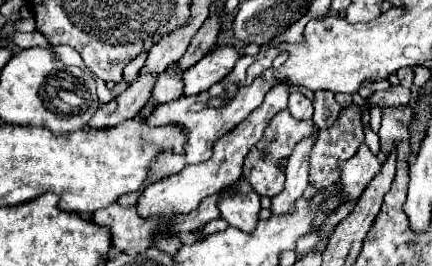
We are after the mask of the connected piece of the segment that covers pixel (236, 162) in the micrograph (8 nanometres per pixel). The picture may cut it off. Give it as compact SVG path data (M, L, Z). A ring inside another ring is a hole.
M277 84L273 86L267 96L265 102L255 108L251 112L251 116L247 116L247 120L243 120L243 124L239 124L239 128L233 128L227 136L219 138L213 146L213 156L207 162L199 162L195 166L187 166L177 174L171 174L151 186L145 188L145 192L139 196L137 206L139 206L139 214L141 216L153 216L153 218L173 218L175 214L187 214L191 210L195 210L199 206L199 202L205 196L211 196L223 188L227 188L229 184L233 184L235 180L241 178L241 168L243 168L243 160L247 156L247 152L261 140L265 126L269 124L269 120L287 108L287 100L289 100L291 90L287 88L287 84Z

